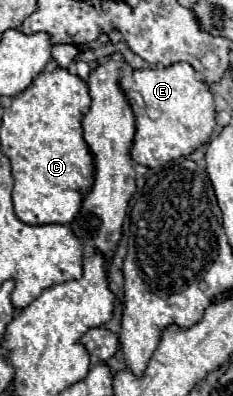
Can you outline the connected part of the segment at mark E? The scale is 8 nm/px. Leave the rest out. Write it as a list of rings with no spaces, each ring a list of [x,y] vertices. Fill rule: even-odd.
[[[176,63],[160,69],[134,69],[122,77],[122,87],[130,101],[130,107],[136,115],[136,137],[132,145],[132,159],[146,167],[156,167],[174,161],[178,157],[188,157],[200,145],[208,143],[216,127],[216,107],[214,95],[208,85],[200,79],[190,63]]]

